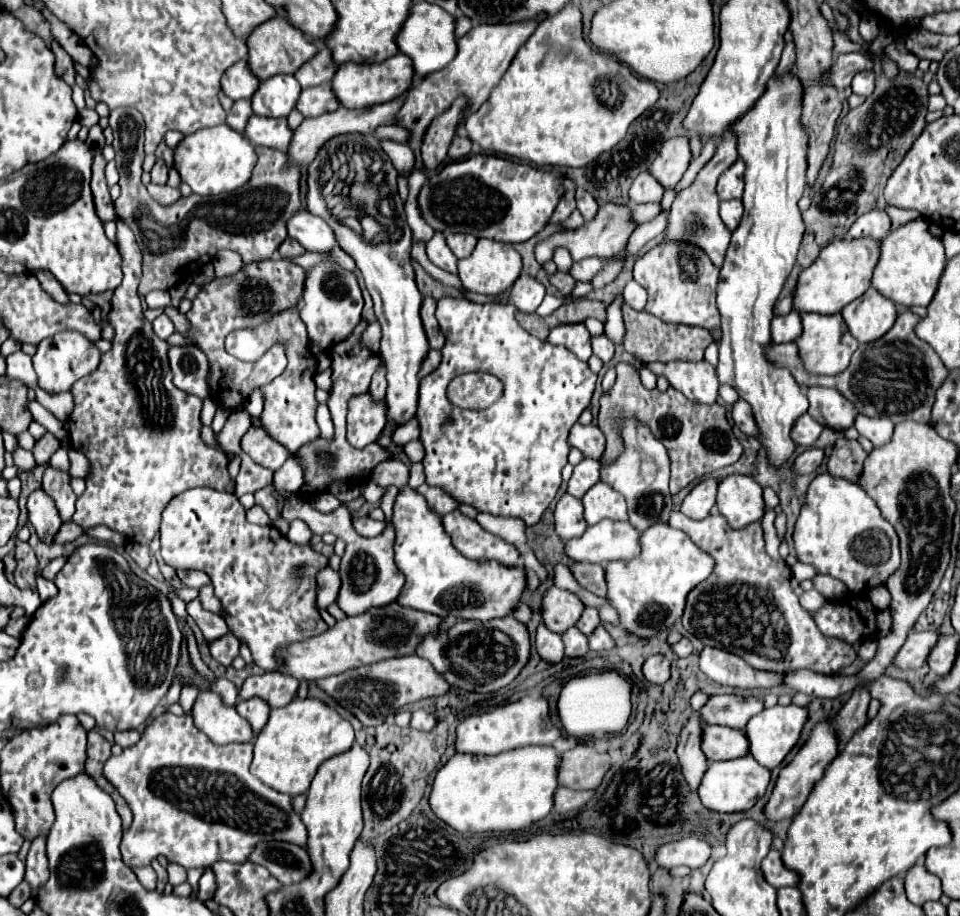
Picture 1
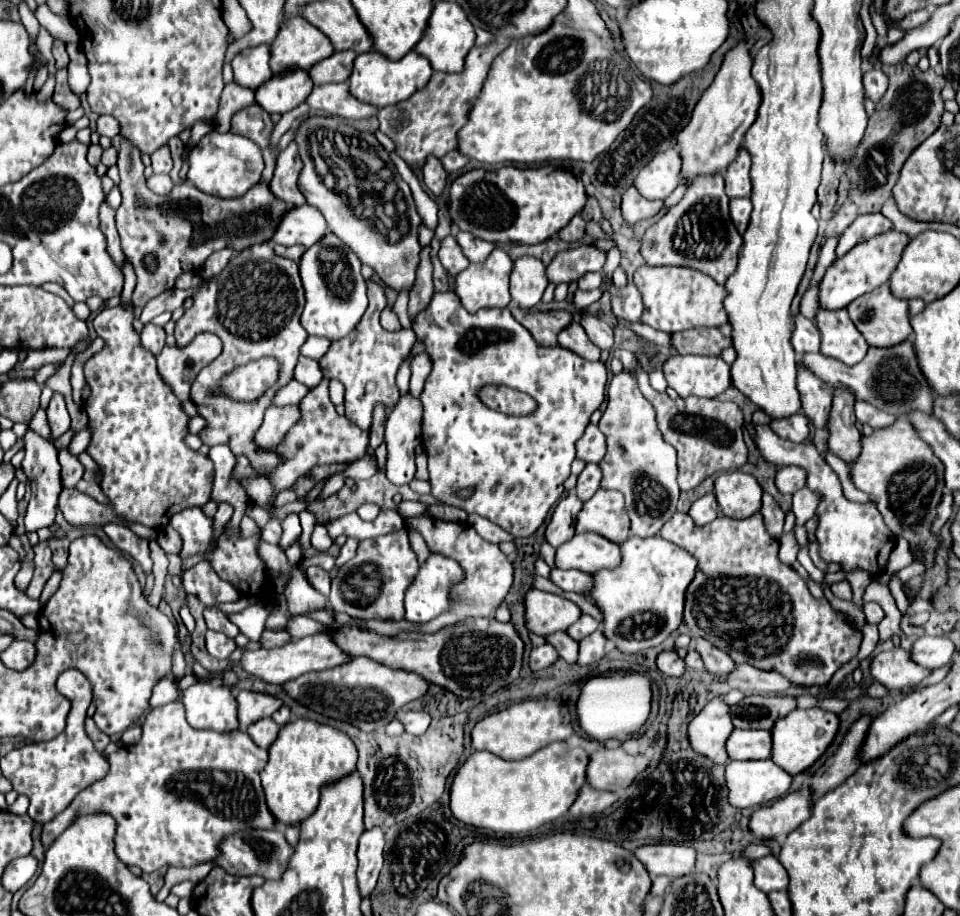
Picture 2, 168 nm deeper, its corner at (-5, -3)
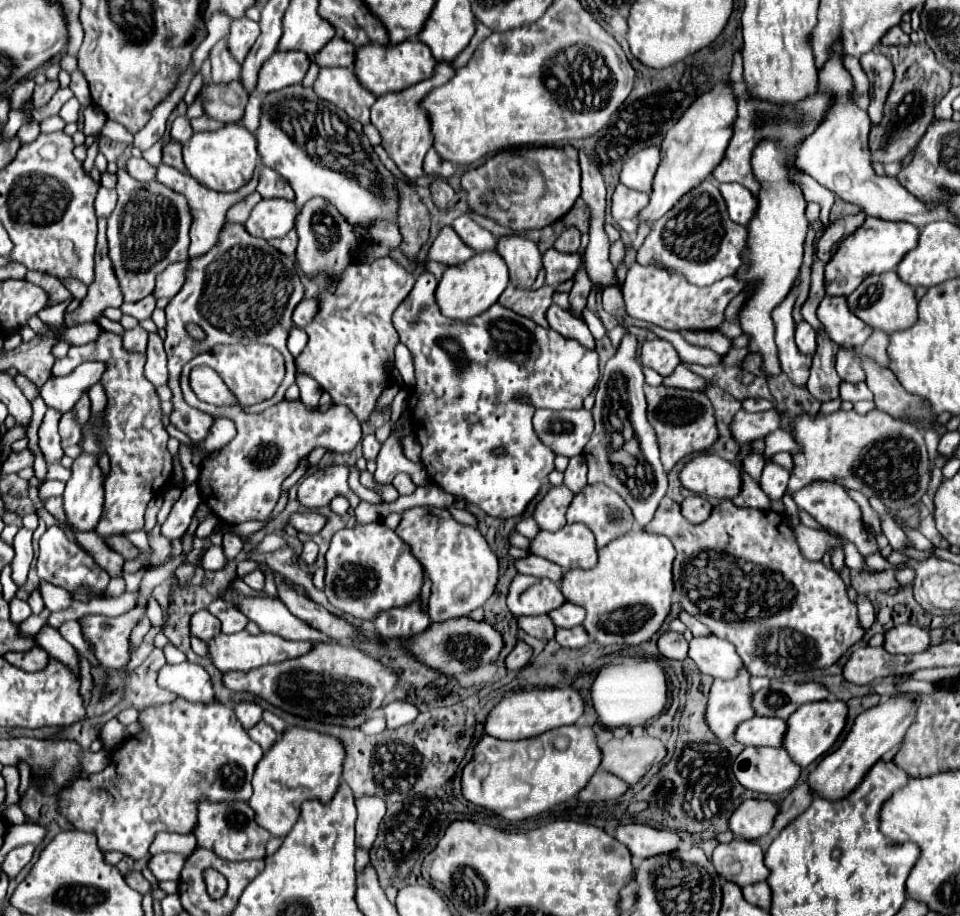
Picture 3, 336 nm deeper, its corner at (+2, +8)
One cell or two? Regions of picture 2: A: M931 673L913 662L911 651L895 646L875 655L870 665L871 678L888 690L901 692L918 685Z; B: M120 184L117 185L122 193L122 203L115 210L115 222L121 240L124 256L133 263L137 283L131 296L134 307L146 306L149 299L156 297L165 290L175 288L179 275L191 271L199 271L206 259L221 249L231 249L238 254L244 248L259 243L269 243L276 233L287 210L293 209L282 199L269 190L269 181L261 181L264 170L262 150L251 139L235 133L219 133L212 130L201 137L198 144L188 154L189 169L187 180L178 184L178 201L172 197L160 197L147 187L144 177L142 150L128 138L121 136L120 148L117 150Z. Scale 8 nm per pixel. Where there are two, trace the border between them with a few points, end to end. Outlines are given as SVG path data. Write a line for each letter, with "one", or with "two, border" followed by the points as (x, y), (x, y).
A: one
B: two, border (187, 180), (199, 190), (223, 198), (241, 196), (260, 181)

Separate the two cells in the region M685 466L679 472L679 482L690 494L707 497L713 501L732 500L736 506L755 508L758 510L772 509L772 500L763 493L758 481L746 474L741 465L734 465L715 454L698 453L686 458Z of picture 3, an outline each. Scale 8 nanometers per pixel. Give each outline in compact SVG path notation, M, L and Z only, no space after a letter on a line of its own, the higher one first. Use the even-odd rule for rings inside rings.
M698 453L686 458L679 482L690 494L713 501L732 500L741 491L741 465L734 465L715 454Z
M744 470L741 473L741 491L732 501L736 506L740 507L758 510L772 509L772 500L763 493L758 481L754 480L749 474L746 474Z

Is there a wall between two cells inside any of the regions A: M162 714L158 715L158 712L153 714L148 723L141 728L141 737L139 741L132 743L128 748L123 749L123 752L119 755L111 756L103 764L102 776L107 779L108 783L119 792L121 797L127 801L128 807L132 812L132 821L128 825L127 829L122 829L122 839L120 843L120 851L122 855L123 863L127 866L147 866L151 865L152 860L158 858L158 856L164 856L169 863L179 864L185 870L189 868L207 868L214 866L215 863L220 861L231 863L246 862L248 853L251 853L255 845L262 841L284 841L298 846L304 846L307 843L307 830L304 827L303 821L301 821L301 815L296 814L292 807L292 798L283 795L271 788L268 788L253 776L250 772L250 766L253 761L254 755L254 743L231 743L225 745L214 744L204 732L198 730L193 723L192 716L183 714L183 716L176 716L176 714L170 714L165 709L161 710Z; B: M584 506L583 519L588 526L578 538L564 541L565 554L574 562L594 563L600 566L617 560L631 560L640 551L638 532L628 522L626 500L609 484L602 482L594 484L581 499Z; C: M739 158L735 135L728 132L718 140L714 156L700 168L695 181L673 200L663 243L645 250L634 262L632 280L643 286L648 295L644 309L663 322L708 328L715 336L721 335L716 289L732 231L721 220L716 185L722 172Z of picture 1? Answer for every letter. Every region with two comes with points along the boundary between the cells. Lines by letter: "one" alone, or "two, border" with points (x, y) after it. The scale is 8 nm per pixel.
A: one
B: two, border (627, 521), (606, 518), (588, 526)
C: two, border (663, 243), (690, 243), (696, 246), (719, 269)

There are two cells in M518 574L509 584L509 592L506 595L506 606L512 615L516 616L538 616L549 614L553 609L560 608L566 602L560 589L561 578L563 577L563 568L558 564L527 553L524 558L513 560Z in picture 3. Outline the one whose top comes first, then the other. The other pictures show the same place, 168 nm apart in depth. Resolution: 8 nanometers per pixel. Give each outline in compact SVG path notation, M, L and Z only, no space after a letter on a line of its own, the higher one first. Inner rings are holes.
M529 552L524 558L513 560L513 563L518 574L545 578L557 585L560 585L564 573L563 568L558 567L558 564L554 564L554 562L546 560L546 558L534 556Z
M517 574L508 589L506 606L516 616L548 615L566 602L560 585L545 578Z

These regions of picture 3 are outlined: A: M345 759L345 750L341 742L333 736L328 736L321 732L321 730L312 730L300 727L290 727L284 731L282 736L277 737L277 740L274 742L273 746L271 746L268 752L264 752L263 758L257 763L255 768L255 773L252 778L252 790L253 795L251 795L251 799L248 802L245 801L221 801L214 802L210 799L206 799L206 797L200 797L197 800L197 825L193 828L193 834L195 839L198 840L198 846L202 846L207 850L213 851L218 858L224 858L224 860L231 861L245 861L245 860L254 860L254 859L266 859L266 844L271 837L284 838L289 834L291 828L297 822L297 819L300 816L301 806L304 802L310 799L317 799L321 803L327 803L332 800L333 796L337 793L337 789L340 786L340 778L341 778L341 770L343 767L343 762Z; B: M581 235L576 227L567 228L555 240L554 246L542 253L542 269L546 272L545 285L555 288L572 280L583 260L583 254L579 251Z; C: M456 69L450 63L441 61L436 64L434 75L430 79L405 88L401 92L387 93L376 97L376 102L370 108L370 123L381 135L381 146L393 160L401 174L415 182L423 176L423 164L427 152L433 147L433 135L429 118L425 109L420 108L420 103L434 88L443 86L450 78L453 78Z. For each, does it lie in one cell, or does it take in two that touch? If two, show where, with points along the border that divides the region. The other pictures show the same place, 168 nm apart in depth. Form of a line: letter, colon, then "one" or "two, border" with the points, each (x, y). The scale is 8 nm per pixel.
A: two, border (248, 802), (248, 805), (254, 812), (255, 821), (271, 836)
B: two, border (553, 247), (556, 251), (579, 253)
C: one

